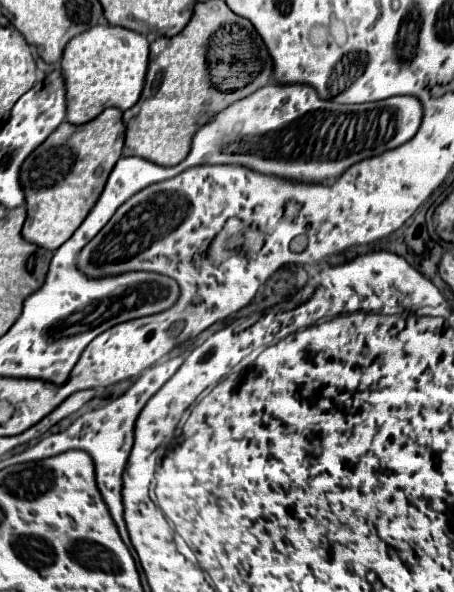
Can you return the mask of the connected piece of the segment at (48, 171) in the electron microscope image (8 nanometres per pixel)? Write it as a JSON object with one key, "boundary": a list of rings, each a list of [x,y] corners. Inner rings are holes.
{"boundary":[[[108,108],[92,122],[74,126],[62,122],[44,144],[40,144],[20,170],[20,182],[26,194],[28,218],[22,236],[46,250],[56,250],[84,222],[96,200],[100,198],[108,174],[122,156],[126,126],[118,108]]]}

